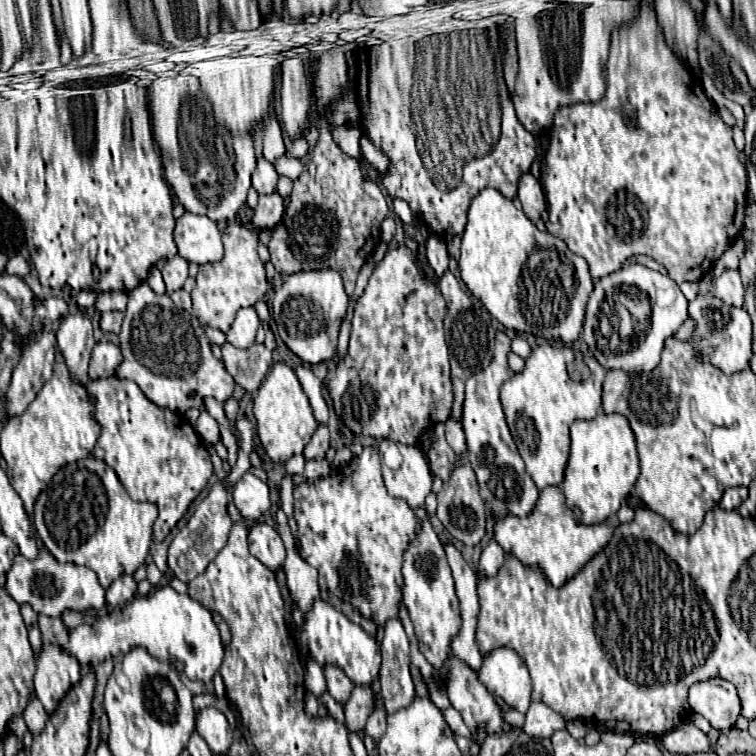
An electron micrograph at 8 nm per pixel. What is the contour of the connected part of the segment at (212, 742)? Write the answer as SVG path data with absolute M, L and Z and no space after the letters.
M205 707L195 717L195 731L207 741L213 753L227 753L231 745L231 729L227 717L213 707Z

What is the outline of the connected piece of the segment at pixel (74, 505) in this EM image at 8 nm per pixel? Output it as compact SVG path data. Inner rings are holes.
M87 457L77 461L71 467L63 467L53 481L47 485L47 489L41 491L37 503L35 503L35 531L43 545L51 551L55 559L61 561L65 557L67 561L75 561L79 565L87 565L93 569L99 577L99 583L107 589L117 577L123 573L133 575L137 567L141 567L149 555L149 545L153 541L153 523L157 519L157 505L153 503L139 503L133 501L125 487L121 485L117 473L105 463L95 457Z

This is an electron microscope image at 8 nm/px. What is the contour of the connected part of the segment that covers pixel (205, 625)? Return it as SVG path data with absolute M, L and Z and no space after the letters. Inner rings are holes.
M169 585L155 587L145 597L135 597L123 609L115 609L105 619L97 619L95 625L77 625L73 635L69 631L69 641L63 645L65 653L75 657L83 669L97 667L105 659L115 657L117 651L127 653L133 647L147 649L151 657L159 661L167 661L167 657L175 659L189 679L199 679L207 685L211 685L213 675L219 671L223 661L221 633L211 611L189 595L177 593Z

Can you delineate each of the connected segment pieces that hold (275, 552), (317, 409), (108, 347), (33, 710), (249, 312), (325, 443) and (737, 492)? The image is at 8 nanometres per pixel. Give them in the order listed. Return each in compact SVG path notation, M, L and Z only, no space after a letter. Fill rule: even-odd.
M255 523L249 529L249 553L273 571L285 561L283 541L279 533L267 523Z
M299 365L295 369L297 373L297 379L305 391L305 395L309 397L309 403L313 407L313 415L315 415L315 421L317 423L327 423L329 419L329 407L327 407L327 401L325 401L325 389L323 389L323 383L313 375L311 369Z
M99 341L91 353L89 359L89 377L91 379L101 379L101 377L111 377L115 375L115 369L123 361L121 349L113 343Z
M31 695L29 703L27 703L25 711L23 711L23 719L25 719L29 731L31 731L31 733L41 733L43 727L45 727L45 723L47 723L47 717L49 717L49 715L45 713L41 701L39 701L35 695Z
M245 307L237 311L235 323L231 325L231 329L227 331L227 341L239 349L247 349L257 335L257 327L259 327L260 320L257 317L255 307Z
M319 425L317 431L315 431L315 435L311 437L309 445L305 447L303 455L305 455L307 461L323 459L325 453L327 453L327 449L329 449L329 429L327 429L327 425Z
M731 487L723 493L723 499L721 499L721 507L723 509L737 509L741 505L741 501L747 497L747 489L745 487Z

